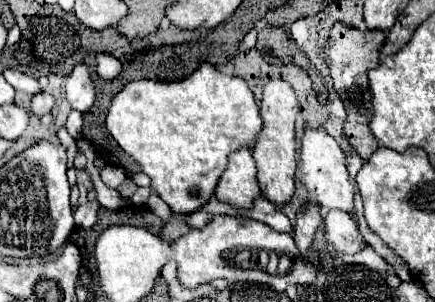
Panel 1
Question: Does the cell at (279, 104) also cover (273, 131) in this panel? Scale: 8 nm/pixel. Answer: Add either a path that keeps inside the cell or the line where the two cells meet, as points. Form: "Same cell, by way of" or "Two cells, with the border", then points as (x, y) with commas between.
Same cell, by way of (273, 118)

